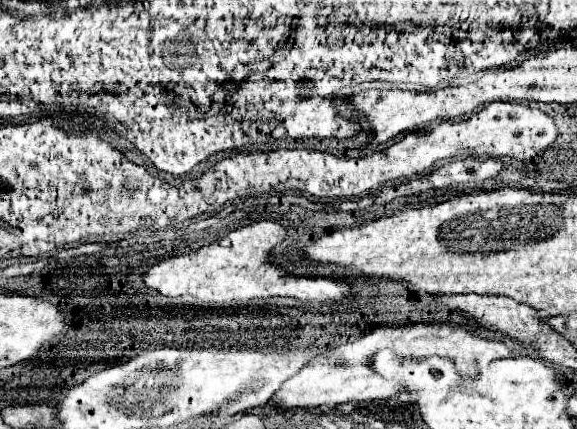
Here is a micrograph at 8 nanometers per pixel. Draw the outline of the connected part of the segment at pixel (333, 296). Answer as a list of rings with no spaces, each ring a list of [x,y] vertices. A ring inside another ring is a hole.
[[[253,222],[241,226],[227,234],[221,244],[209,244],[193,254],[171,256],[153,264],[143,274],[143,284],[163,296],[195,296],[203,302],[223,302],[253,300],[267,296],[293,296],[301,302],[343,302],[349,296],[347,284],[337,284],[329,278],[297,278],[287,274],[287,270],[273,266],[267,256],[273,246],[285,238],[285,228],[275,222]]]

